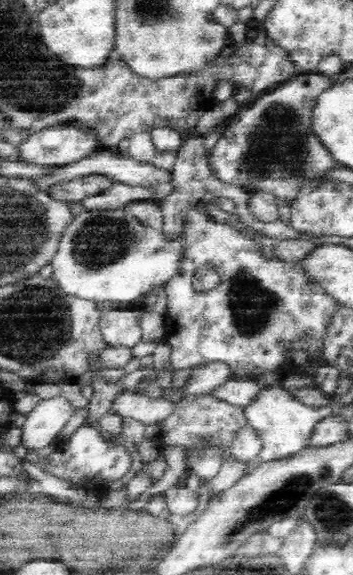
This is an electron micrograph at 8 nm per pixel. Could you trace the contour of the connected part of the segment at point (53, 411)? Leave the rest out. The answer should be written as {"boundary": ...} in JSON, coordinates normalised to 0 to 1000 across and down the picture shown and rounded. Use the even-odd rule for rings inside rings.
{"boundary":[[[156,687],[110,697],[79,718],[59,744],[62,769],[96,781],[139,774],[167,750],[212,723],[218,704],[195,690]]]}

